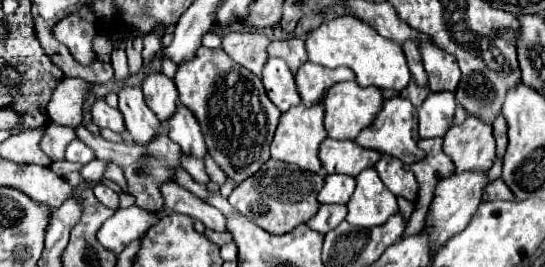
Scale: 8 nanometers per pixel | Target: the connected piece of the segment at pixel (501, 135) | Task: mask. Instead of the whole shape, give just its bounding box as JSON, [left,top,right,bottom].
[493,112,507,156]

